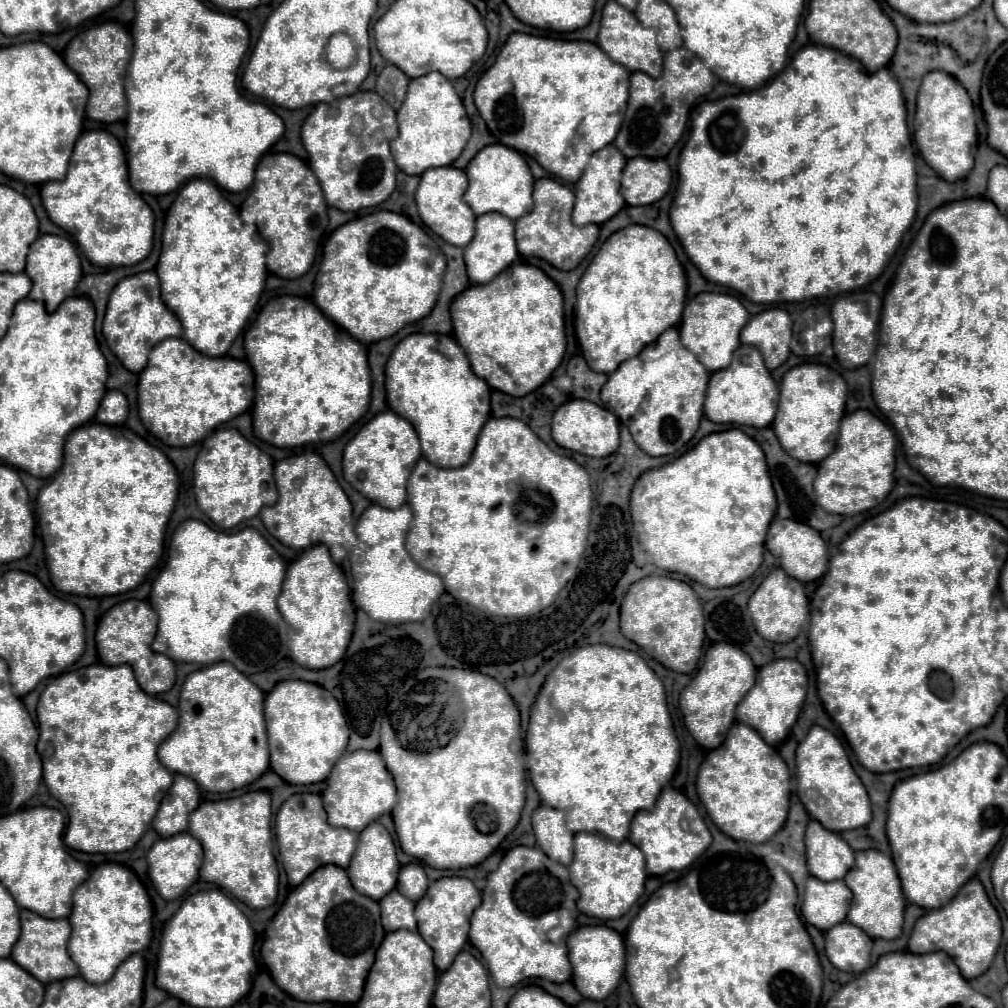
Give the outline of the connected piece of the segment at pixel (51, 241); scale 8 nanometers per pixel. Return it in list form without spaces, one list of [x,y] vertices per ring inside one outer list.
[[[40,235],[30,245],[30,253],[26,261],[26,275],[32,279],[32,291],[28,297],[42,301],[46,305],[46,311],[54,313],[66,297],[74,295],[74,289],[82,277],[80,257],[74,243],[60,235]]]

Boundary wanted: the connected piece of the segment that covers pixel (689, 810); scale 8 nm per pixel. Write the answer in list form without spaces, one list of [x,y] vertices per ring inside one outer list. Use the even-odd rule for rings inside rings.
[[[664,787],[656,807],[652,811],[640,811],[636,813],[636,817],[632,819],[632,827],[630,827],[630,843],[634,843],[646,857],[646,869],[648,875],[666,875],[668,871],[680,871],[686,869],[688,865],[692,865],[712,843],[712,835],[702,819],[702,815],[698,813],[698,809],[694,807],[694,803],[690,799],[686,799],[680,791],[676,791],[674,787]]]

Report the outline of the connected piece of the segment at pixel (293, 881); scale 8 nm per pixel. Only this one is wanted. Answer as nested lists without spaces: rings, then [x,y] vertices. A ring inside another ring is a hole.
[[[314,793],[292,795],[288,801],[282,803],[275,817],[275,840],[278,847],[275,850],[276,857],[292,887],[298,887],[310,873],[314,873],[322,865],[332,863],[342,869],[350,865],[358,833],[342,827],[330,827],[326,821],[326,811],[322,807],[320,795]]]

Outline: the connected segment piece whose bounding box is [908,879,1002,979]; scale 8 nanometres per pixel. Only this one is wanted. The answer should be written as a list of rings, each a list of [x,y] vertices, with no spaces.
[[[970,879],[946,907],[928,911],[916,921],[908,941],[908,951],[916,955],[944,951],[954,959],[964,979],[974,979],[980,977],[994,961],[1000,939],[1002,939],[1002,927],[998,911],[988,901],[982,883],[978,879]]]

